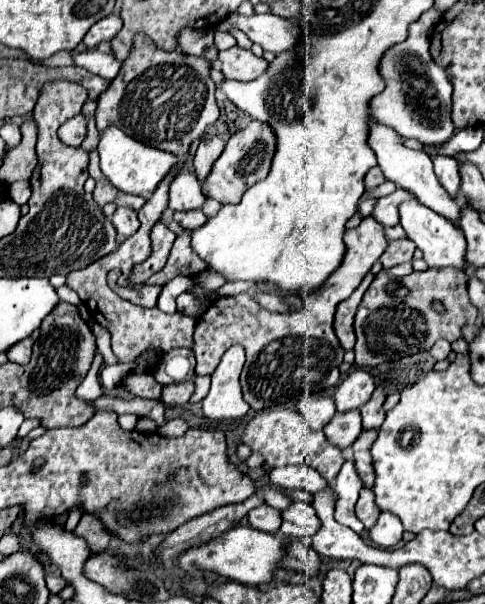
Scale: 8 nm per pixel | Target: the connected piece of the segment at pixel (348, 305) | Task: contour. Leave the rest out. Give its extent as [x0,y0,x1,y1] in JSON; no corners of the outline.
[334,272,374,350]

